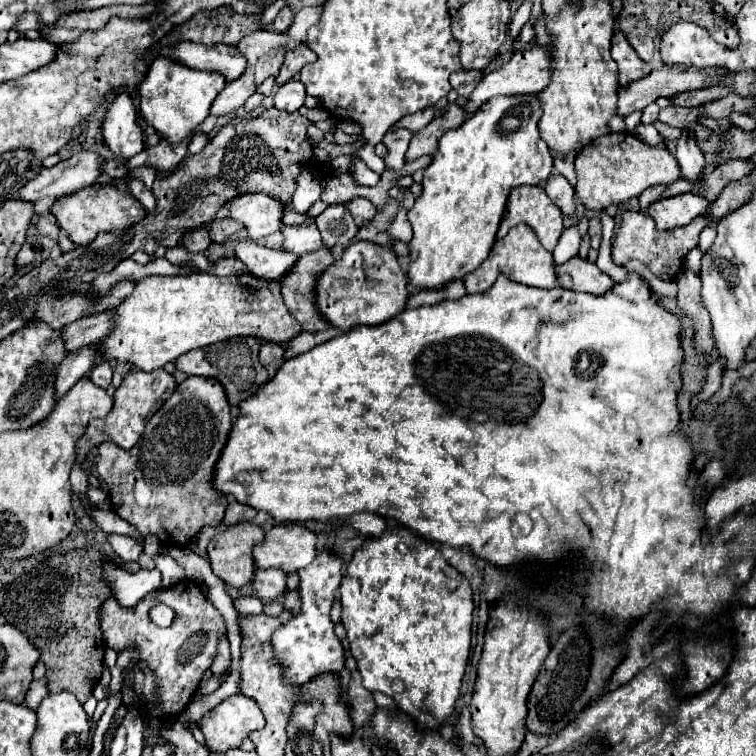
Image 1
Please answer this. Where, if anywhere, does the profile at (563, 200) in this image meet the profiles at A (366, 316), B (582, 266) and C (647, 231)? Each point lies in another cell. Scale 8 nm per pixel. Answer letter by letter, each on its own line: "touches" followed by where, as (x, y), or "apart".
A: apart
B: apart
C: apart

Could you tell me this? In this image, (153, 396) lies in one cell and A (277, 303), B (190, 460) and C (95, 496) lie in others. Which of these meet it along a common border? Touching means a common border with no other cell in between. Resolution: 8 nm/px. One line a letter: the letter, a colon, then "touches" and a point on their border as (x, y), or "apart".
A: touches (147, 371)
B: touches (144, 427)
C: apart

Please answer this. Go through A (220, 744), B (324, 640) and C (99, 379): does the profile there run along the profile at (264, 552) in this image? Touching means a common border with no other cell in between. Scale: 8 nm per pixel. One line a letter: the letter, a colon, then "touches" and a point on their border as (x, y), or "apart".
A: apart
B: touches (309, 564)
C: apart

